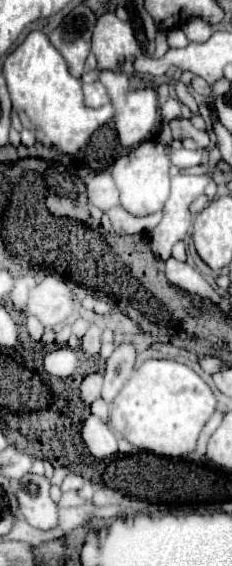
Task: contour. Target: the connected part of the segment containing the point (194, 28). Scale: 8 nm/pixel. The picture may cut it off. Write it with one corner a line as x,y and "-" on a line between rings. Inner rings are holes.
189,18
189,20
181,26
181,30
185,32
185,36
187,36
191,42
205,42
205,40
211,36
211,32
213,32
213,28
211,28
205,20
201,20
201,18

